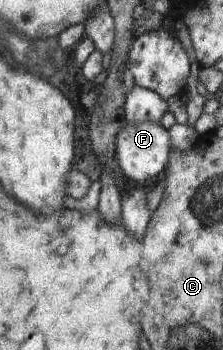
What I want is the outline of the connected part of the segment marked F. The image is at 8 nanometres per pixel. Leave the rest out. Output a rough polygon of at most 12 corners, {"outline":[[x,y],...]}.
{"outline":[[135,85],[115,158],[125,179],[145,184],[165,171],[171,138],[166,100]]}

